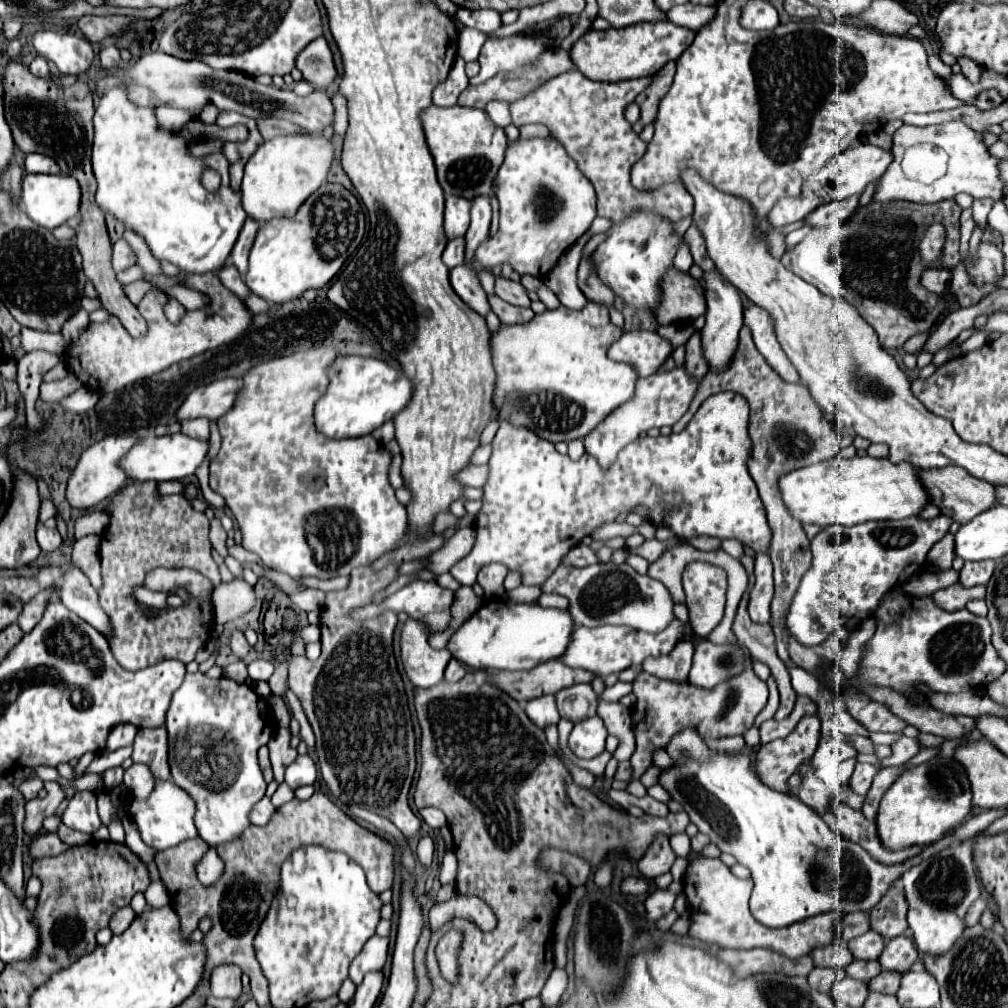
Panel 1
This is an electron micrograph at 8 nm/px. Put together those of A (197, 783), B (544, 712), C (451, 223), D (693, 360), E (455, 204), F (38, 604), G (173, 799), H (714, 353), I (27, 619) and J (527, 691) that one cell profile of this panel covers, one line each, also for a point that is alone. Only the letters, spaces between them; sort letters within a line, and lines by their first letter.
A
B
C E
D
F I
G
H
J

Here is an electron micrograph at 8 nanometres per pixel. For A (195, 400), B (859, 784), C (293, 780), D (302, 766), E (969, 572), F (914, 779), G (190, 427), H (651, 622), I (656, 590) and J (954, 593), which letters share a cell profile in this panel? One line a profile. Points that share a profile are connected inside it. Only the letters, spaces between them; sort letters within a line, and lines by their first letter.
A
B
C D
E
F
G
H I
J

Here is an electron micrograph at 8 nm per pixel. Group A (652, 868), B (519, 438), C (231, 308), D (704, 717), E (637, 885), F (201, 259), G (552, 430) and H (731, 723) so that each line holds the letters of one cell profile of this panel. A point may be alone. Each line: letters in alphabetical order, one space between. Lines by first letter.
A
B
C
D H
E
F
G

